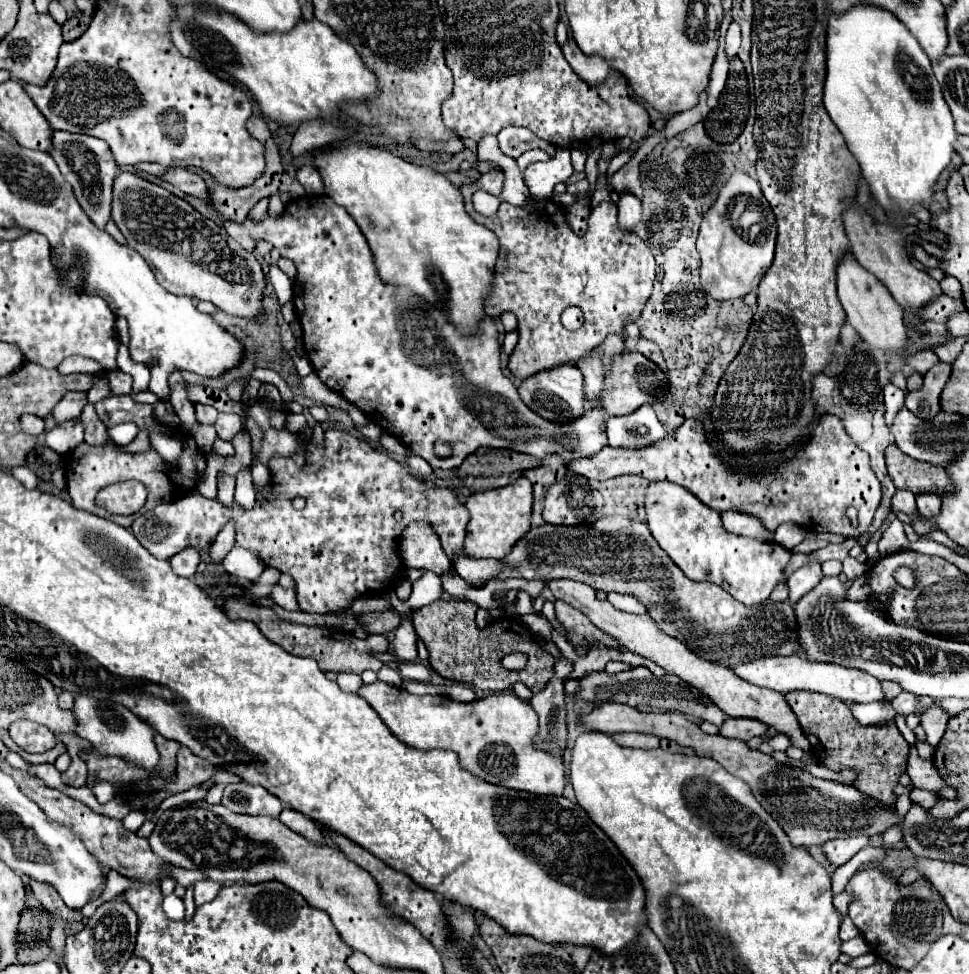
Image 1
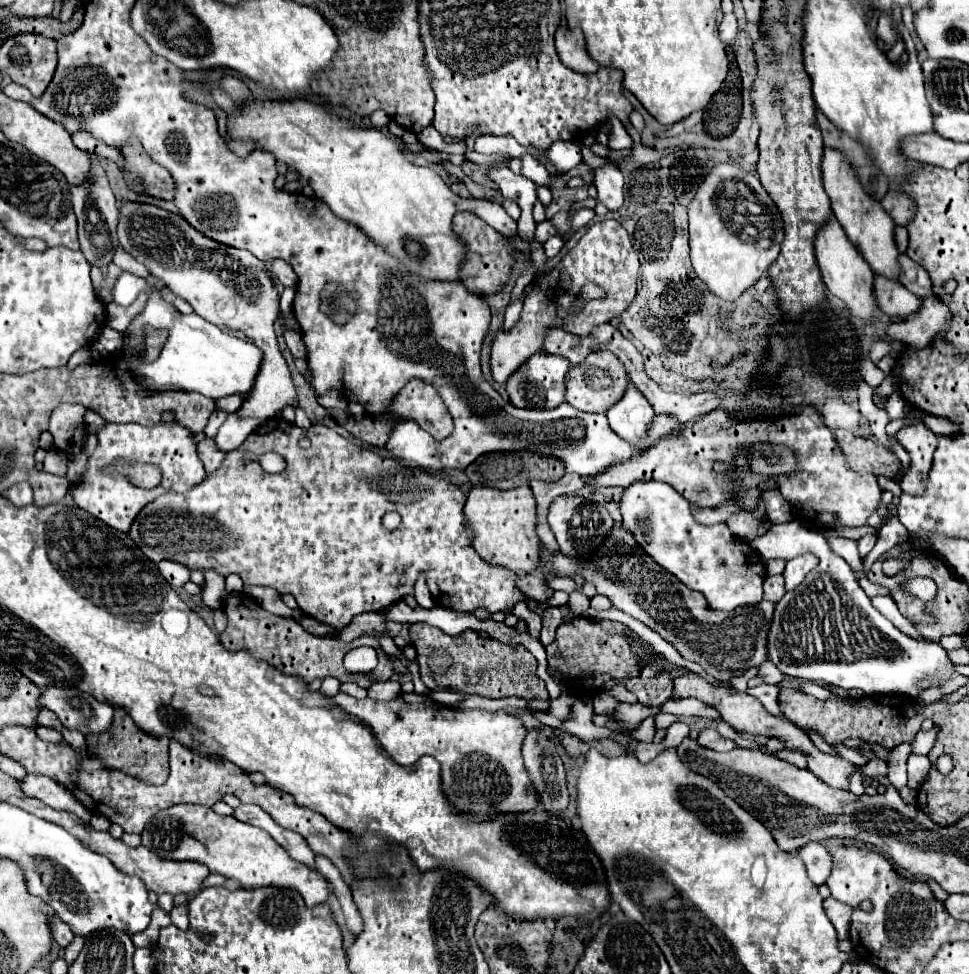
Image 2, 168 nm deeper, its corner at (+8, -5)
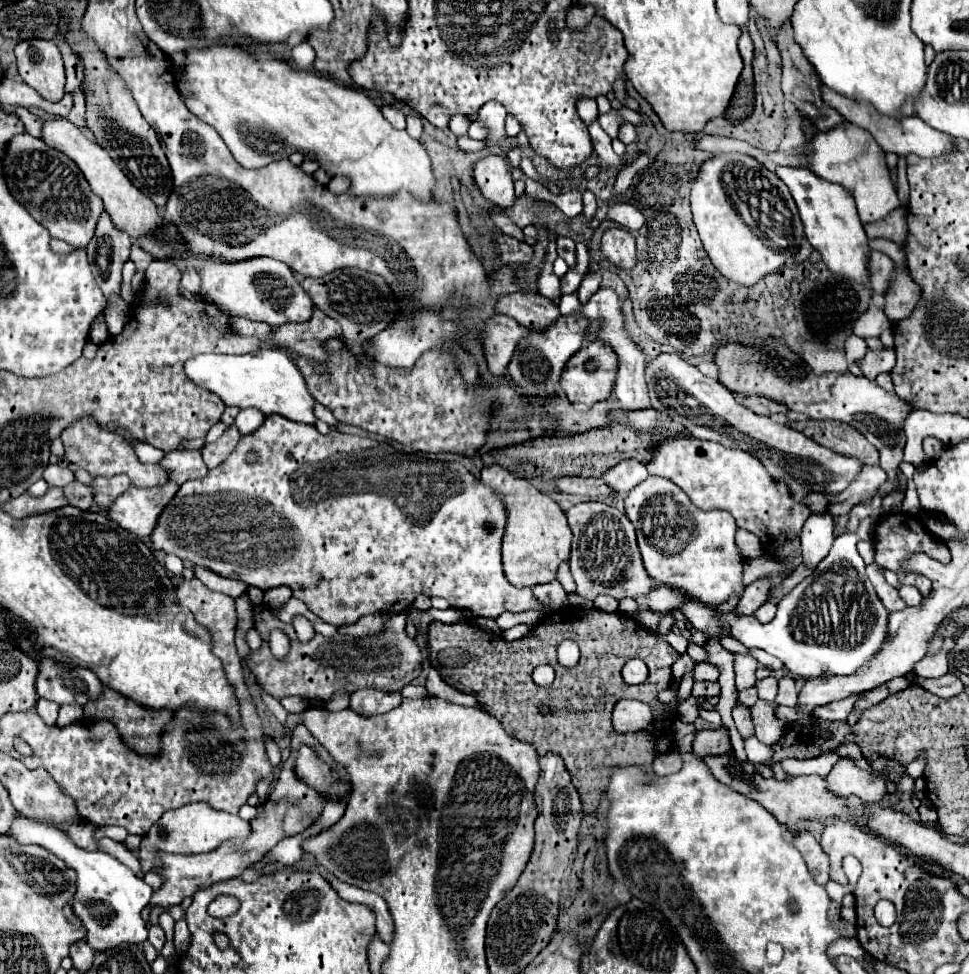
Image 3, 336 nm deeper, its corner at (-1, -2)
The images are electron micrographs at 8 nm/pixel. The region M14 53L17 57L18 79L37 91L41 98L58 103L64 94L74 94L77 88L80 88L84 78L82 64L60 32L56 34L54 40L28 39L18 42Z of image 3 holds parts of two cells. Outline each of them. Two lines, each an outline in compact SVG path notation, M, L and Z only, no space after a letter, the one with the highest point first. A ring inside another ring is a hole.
M58 32L54 38L54 43L57 44L62 54L62 59L66 71L66 83L64 86L64 94L74 94L77 88L80 88L84 78L84 70L79 58L70 50L69 44L66 43L63 36Z
M23 40L18 42L14 53L18 79L47 101L58 103L63 99L66 71L61 51L54 40Z

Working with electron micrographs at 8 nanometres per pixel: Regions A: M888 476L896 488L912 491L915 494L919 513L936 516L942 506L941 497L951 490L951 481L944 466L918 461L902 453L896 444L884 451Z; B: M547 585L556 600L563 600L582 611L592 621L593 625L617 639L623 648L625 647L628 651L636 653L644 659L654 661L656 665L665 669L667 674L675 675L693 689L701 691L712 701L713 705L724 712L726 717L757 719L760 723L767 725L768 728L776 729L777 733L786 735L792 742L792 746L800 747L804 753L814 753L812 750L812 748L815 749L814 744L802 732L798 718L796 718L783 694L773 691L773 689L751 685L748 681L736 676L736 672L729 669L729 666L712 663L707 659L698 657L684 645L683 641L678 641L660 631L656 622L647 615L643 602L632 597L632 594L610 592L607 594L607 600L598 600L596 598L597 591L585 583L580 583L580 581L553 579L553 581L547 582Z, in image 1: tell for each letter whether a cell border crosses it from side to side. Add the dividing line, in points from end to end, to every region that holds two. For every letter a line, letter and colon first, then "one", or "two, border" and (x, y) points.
A: two, border (915, 494), (919, 492), (935, 492), (940, 498)
B: two, border (606, 600), (620, 610), (646, 614)

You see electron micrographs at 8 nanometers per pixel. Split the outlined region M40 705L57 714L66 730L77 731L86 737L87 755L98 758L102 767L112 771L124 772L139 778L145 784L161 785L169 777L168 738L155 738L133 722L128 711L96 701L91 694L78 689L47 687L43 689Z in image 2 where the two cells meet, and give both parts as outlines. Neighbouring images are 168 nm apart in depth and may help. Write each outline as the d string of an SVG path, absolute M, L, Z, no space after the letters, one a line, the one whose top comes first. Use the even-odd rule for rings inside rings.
M47 687L39 701L41 707L57 714L66 730L77 731L84 737L109 730L113 723L115 707L98 702L78 689Z
M115 707L112 726L100 734L87 735L87 755L98 758L102 767L112 771L124 772L139 778L145 784L161 785L169 777L169 744L168 738L155 738L133 722L128 711Z

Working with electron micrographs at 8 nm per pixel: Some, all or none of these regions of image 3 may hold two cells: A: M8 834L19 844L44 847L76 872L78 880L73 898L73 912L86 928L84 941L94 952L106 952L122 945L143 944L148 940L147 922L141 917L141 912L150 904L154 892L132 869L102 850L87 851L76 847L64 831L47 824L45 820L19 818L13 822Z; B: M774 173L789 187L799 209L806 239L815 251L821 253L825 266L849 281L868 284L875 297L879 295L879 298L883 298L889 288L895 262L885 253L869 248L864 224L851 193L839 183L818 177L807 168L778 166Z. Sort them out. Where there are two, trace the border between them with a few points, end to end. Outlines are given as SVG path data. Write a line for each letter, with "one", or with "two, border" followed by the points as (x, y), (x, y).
A: one
B: two, border (872, 250), (868, 254), (867, 262), (869, 284)

